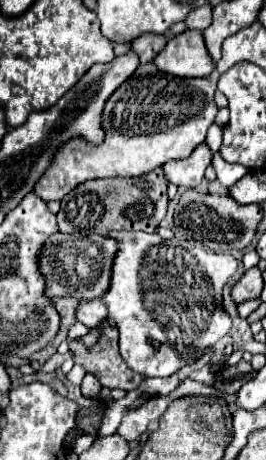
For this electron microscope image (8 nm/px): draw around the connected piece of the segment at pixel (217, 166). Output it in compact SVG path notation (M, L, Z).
M217 151L217 153L213 153L211 165L213 165L215 173L217 173L217 181L219 181L221 185L225 185L225 187L235 185L241 177L245 176L249 172L247 168L241 167L241 165L227 163L227 161L221 157L221 153L219 153L219 151Z

